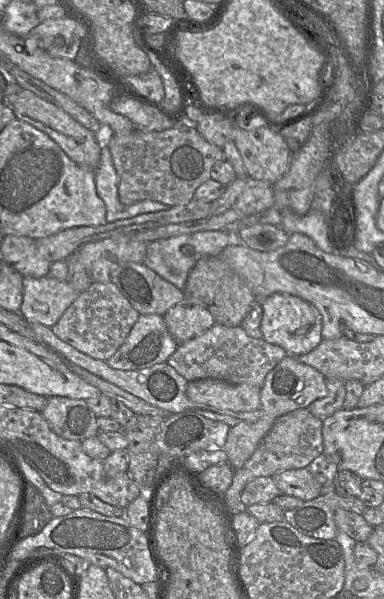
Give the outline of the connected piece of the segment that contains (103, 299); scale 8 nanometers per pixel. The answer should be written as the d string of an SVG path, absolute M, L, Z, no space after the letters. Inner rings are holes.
M93 282L86 291L78 295L51 330L78 351L106 361L123 344L139 315L112 282Z

